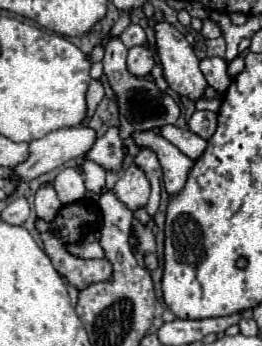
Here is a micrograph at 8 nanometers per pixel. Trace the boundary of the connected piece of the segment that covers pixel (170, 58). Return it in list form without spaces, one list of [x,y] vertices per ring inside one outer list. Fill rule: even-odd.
[[[156,22],[154,32],[156,32],[156,52],[158,58],[162,60],[164,78],[168,86],[180,96],[198,100],[208,84],[198,68],[200,60],[196,58],[192,46],[168,22]]]

